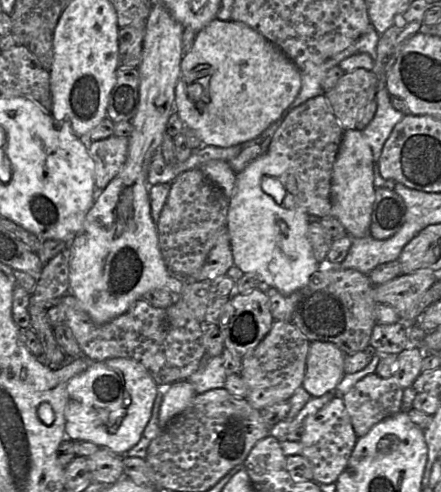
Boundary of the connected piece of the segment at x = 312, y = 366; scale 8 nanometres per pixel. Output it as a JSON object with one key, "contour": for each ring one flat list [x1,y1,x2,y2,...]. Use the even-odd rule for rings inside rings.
{"contour":[[311,341,302,386,312,397,336,390,345,376,346,354,330,342]]}

